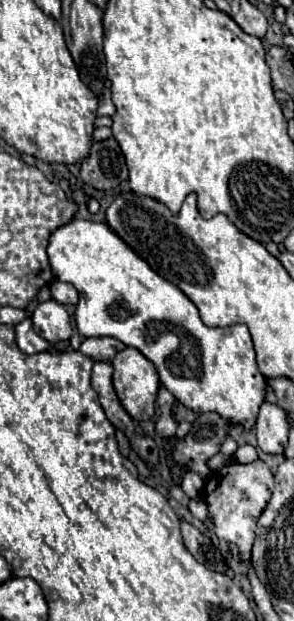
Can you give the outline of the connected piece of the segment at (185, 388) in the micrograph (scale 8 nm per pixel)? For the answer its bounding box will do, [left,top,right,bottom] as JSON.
[47,219,267,431]

